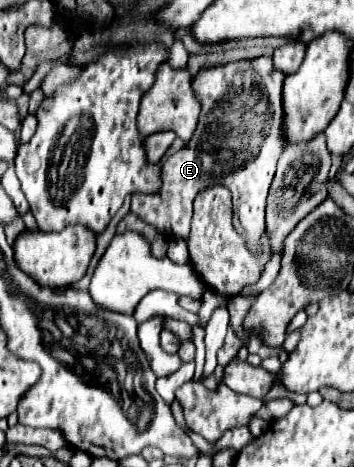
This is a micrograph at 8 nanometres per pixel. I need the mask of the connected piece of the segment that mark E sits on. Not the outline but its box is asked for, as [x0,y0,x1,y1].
[131,57,285,257]

